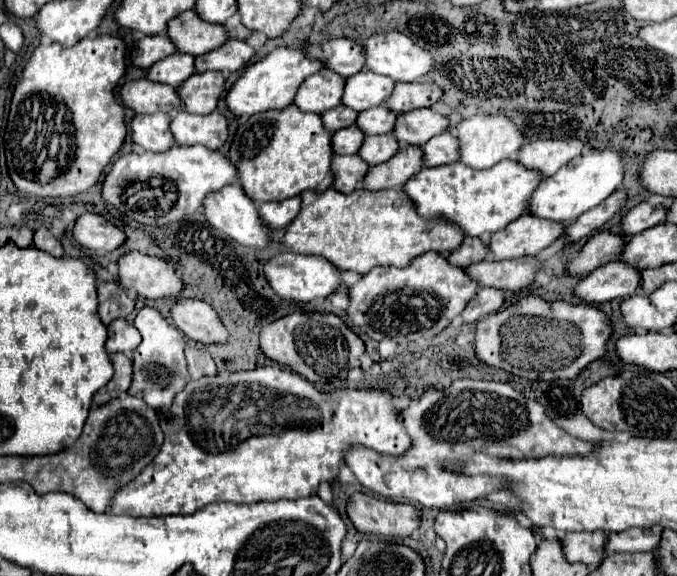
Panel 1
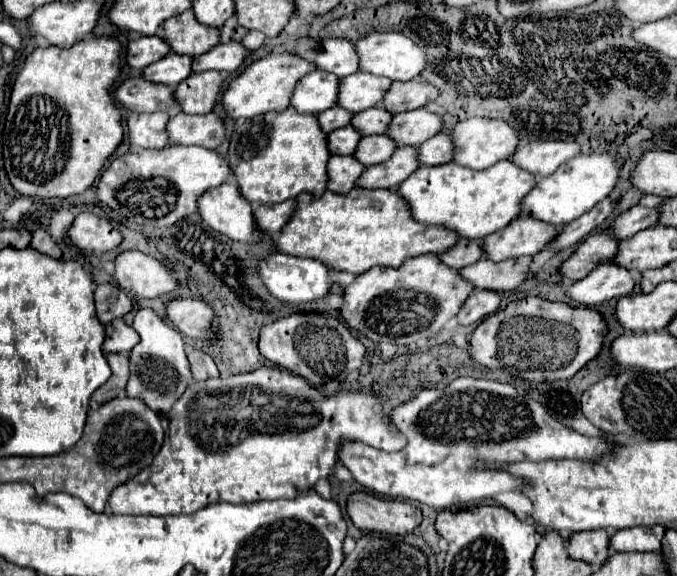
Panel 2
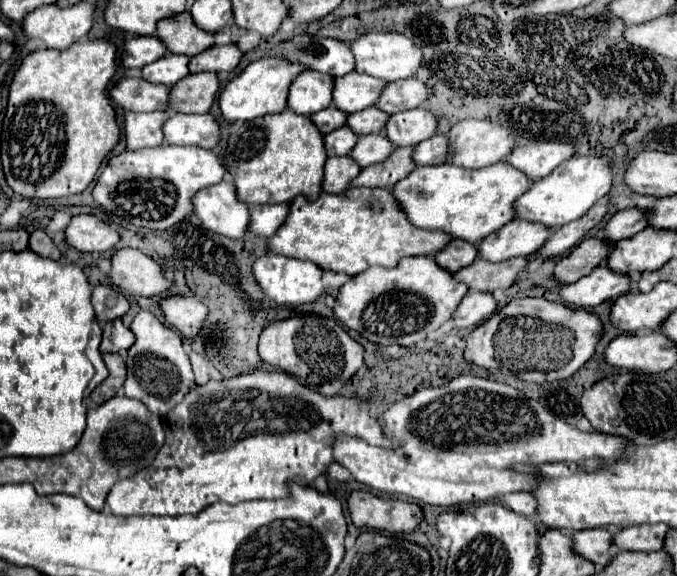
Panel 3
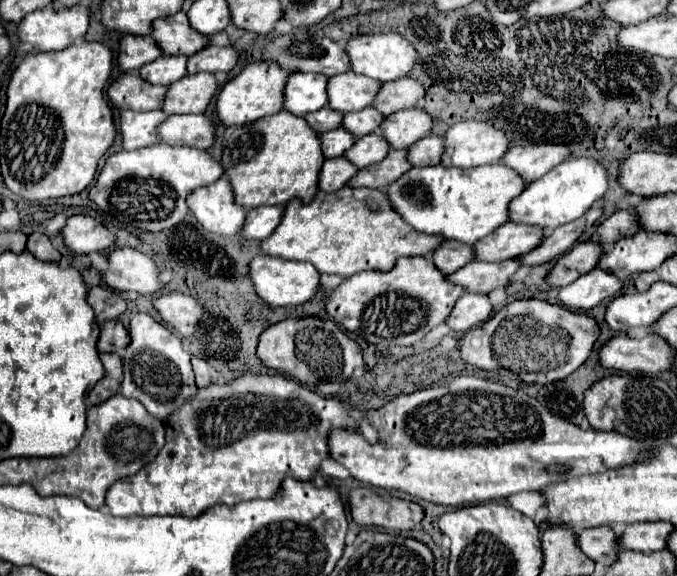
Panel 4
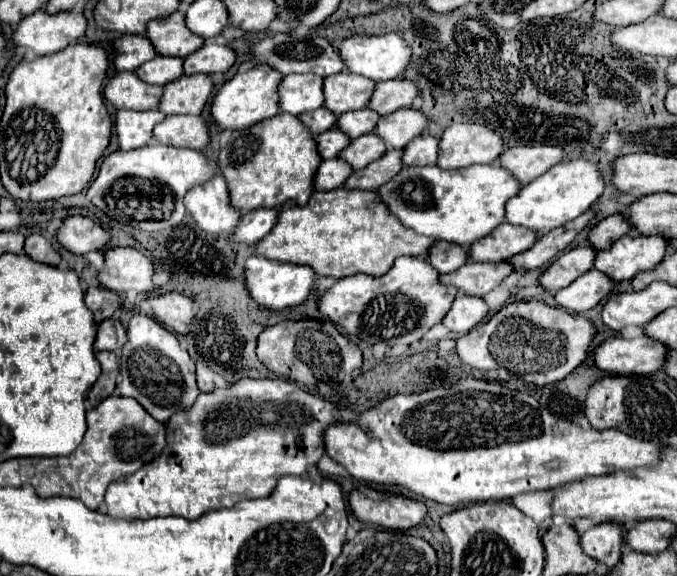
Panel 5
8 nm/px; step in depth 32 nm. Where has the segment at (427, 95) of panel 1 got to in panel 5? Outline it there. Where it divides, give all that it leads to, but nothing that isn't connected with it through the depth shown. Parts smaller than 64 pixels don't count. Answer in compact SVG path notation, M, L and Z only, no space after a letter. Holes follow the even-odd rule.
M400 78L386 80L376 84L376 92L372 94L368 106L374 108L374 112L378 112L380 116L384 116L402 106L408 108L416 96L418 96L418 88L410 80L400 80Z

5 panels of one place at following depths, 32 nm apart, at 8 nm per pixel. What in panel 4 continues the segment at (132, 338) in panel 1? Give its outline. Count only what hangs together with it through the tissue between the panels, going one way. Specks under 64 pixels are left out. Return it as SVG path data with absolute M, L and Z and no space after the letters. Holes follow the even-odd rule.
M108 320L100 328L100 340L96 348L98 352L120 352L128 342L128 330L118 320Z

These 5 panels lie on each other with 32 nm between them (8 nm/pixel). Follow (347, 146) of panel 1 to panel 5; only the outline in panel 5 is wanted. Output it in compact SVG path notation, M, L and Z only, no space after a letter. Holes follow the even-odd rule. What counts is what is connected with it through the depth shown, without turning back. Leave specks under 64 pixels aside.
M330 128L328 132L322 132L318 136L314 136L316 146L318 146L318 154L322 160L326 158L336 158L340 150L344 150L350 142L350 138L346 134L342 134L338 128Z

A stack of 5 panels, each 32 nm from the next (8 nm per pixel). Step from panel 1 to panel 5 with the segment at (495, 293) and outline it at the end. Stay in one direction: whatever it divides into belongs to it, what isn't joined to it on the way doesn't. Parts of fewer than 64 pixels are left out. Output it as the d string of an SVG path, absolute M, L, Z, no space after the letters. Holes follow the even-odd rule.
M460 296L452 302L452 308L448 316L444 316L442 324L454 332L454 334L466 334L470 328L474 328L484 316L488 314L488 306L482 298L474 296Z

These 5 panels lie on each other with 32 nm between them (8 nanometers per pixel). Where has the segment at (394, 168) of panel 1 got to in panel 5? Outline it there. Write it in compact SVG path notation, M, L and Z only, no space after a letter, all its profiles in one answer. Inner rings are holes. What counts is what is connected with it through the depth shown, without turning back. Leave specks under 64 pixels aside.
M388 148L380 160L374 160L362 170L352 172L348 180L344 182L346 188L360 188L360 190L376 190L378 186L386 184L390 178L394 178L402 170L402 160L400 160L400 150Z

